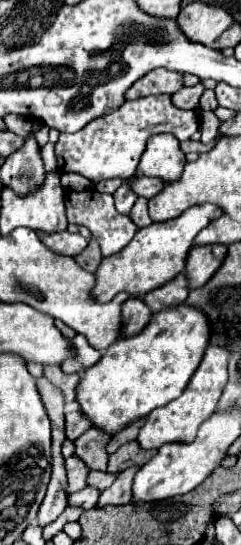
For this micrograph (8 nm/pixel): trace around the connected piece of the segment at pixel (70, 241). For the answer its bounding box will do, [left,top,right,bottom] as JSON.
[39,231,87,257]

